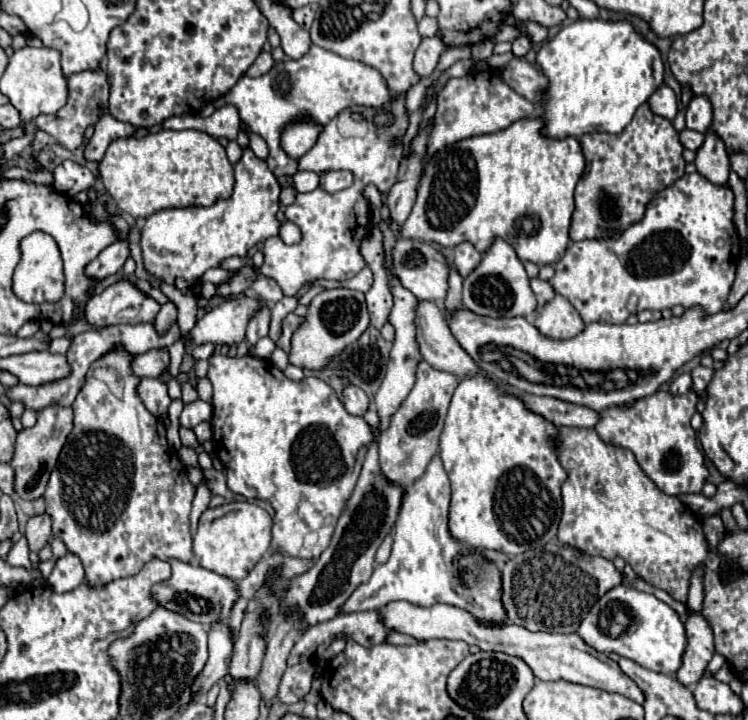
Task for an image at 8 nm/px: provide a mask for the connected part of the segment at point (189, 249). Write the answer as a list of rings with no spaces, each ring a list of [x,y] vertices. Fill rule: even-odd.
[[[244,147],[244,153],[240,157],[240,161],[234,165],[236,171],[236,183],[234,183],[234,191],[228,199],[218,199],[214,205],[210,207],[184,207],[184,209],[164,209],[158,211],[154,215],[150,215],[146,219],[146,225],[142,227],[142,255],[144,255],[144,267],[158,277],[156,283],[152,283],[154,287],[160,285],[160,281],[166,283],[174,283],[176,277],[184,277],[188,281],[198,281],[198,277],[210,269],[210,267],[218,267],[222,259],[240,255],[244,257],[248,249],[252,249],[258,243],[264,243],[268,237],[278,235],[280,223],[276,219],[276,213],[280,209],[280,185],[278,179],[272,175],[272,171],[268,169],[266,161],[258,159],[250,147]]]

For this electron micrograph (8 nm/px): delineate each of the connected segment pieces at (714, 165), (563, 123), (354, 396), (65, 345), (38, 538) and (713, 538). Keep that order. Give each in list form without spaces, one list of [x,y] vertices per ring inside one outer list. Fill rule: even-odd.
[[[712,129],[704,133],[704,143],[696,151],[696,169],[700,175],[704,175],[708,181],[716,185],[726,185],[728,183],[728,173],[730,173],[730,161],[728,161],[728,151],[714,135]]]
[[[578,19],[560,29],[560,33],[542,45],[536,65],[544,71],[550,85],[546,91],[544,133],[548,137],[580,137],[590,131],[618,133],[634,117],[636,109],[650,99],[650,95],[664,83],[664,61],[660,51],[648,43],[630,21],[604,21],[604,19]]]
[[[360,387],[344,389],[344,407],[350,415],[364,415],[368,411],[368,397]]]
[[[62,337],[62,339],[54,339],[52,343],[50,343],[50,347],[48,347],[48,351],[52,353],[52,355],[64,355],[68,349],[70,349],[70,339],[68,337]]]
[[[42,513],[42,515],[34,515],[34,517],[30,517],[24,535],[26,535],[26,539],[28,539],[30,551],[40,551],[40,549],[46,545],[46,541],[52,537],[50,515]]]
[[[718,515],[706,517],[702,520],[702,526],[710,549],[716,549],[725,535],[725,528],[721,518]]]

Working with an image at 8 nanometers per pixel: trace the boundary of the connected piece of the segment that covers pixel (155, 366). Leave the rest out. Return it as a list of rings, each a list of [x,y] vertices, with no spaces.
[[[150,349],[142,355],[136,355],[134,363],[130,363],[130,367],[134,367],[134,375],[138,377],[162,377],[168,371],[168,365],[168,349]]]

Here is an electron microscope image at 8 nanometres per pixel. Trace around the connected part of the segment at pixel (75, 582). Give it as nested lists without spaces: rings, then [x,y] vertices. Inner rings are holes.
[[[70,551],[56,561],[56,565],[48,577],[48,585],[58,593],[72,591],[72,589],[80,587],[82,581],[84,581],[82,561],[78,559],[78,555],[74,555]]]

